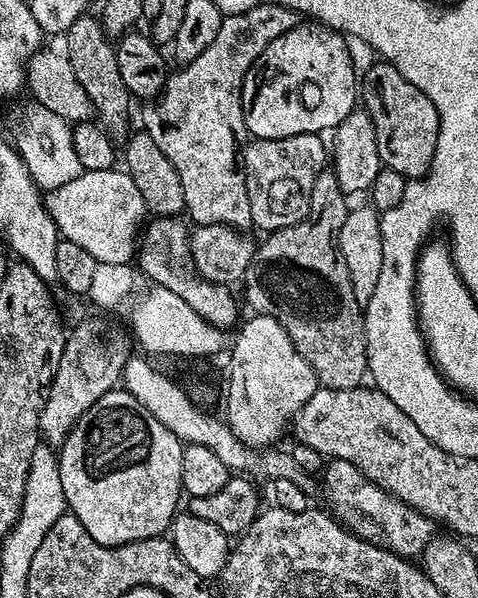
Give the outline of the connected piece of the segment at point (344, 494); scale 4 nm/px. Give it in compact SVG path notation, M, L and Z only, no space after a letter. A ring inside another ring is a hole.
M331 459L321 473L320 488L321 491L326 491L326 500L331 504L329 507L343 521L348 520L353 524L351 527L355 535L361 536L363 540L381 542L397 556L421 557L428 542L436 539L435 521L429 520L412 506L400 502L400 498L388 494L380 486L373 484L363 472L352 466L352 462Z

